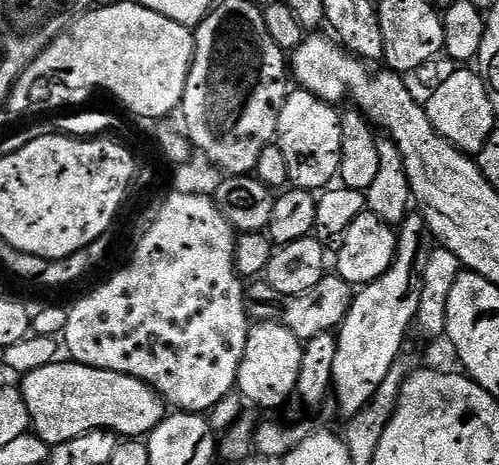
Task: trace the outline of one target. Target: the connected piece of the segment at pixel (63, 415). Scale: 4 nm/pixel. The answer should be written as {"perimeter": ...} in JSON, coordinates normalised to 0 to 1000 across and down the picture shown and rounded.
{"perimeter":[[[134,778],[84,785],[84,794],[68,794],[36,824],[58,880],[62,925],[100,963],[182,927],[230,927],[240,940],[295,940],[329,901],[333,869],[301,826],[244,802]]]}

